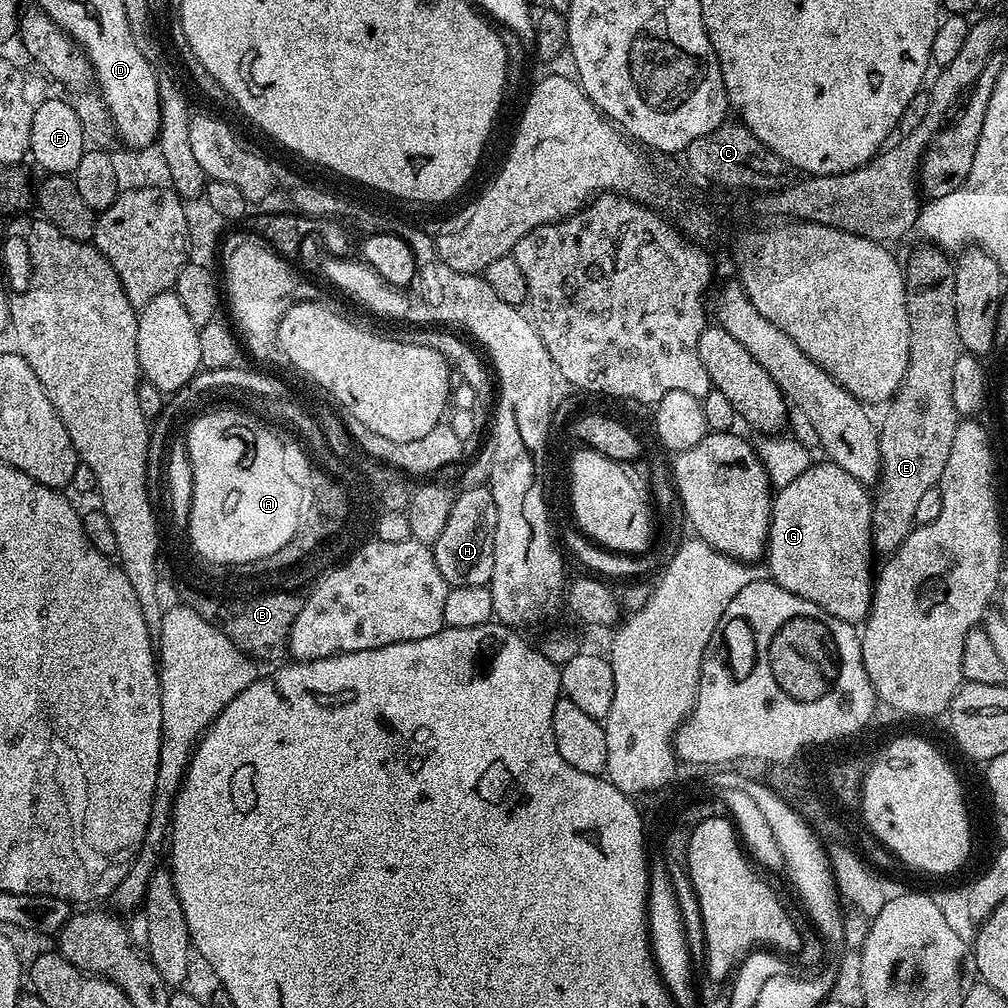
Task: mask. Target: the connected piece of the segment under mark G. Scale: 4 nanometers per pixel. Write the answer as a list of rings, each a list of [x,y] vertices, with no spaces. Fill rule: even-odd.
[[[831,462],[823,463],[809,463],[808,468],[802,470],[802,474],[798,474],[798,478],[794,478],[794,482],[790,482],[790,486],[782,486],[773,495],[772,517],[770,518],[770,526],[768,527],[768,546],[766,549],[766,561],[768,560],[767,575],[778,586],[782,586],[782,590],[790,590],[790,594],[798,594],[802,598],[814,602],[814,606],[826,610],[834,618],[844,620],[847,624],[856,626],[867,620],[868,611],[872,605],[872,589],[874,587],[874,564],[872,568],[872,556],[874,557],[872,546],[873,497],[870,495],[869,489],[865,485],[859,484],[854,478],[850,478],[850,474],[846,474],[846,470],[842,470],[842,466]]]

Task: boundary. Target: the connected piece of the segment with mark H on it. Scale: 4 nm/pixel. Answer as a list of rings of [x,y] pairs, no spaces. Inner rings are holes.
[[[466,488],[453,499],[446,527],[442,534],[438,534],[438,542],[431,545],[434,562],[438,570],[442,570],[442,578],[449,586],[491,585],[494,574],[495,529],[496,507],[491,488]]]

